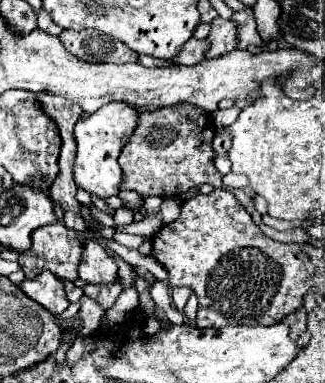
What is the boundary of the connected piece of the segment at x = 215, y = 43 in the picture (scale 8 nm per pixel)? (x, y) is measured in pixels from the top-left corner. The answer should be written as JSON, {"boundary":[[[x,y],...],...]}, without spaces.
{"boundary":[[[215,18],[211,22],[211,34],[207,36],[211,50],[209,50],[209,58],[219,58],[231,50],[237,48],[237,24],[233,20],[223,20],[223,18]]]}

